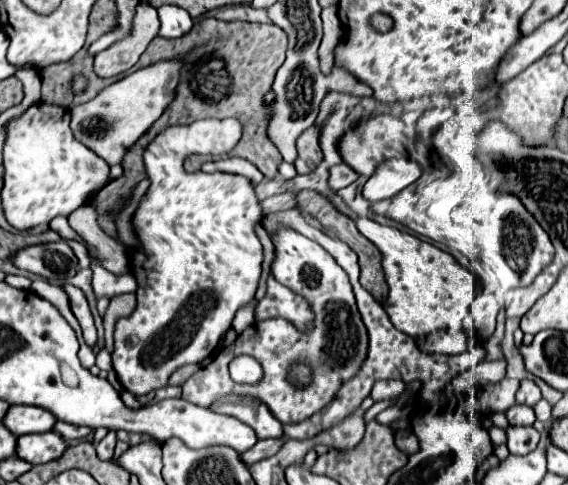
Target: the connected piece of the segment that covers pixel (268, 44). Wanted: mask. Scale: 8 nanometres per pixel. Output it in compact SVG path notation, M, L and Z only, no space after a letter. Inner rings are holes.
M204 17L198 19L194 27L178 39L152 39L134 71L164 59L182 59L182 85L178 87L176 99L168 107L168 115L164 115L166 125L182 125L192 121L190 117L184 117L184 107L190 99L216 101L216 117L242 119L240 123L244 125L244 137L238 145L238 157L252 161L264 173L264 177L274 179L278 175L282 157L266 135L268 111L264 95L272 89L274 75L286 61L286 33L276 25L240 21L224 23L212 17Z

